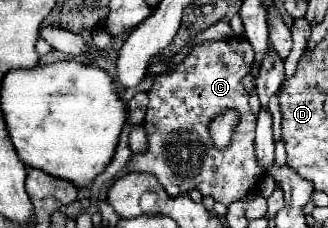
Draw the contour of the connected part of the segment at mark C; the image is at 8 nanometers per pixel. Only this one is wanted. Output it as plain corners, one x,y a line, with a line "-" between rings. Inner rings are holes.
244,37
242,39
226,39
226,41
202,41
192,47
188,57
182,63
178,63
174,71
154,77
154,83
148,91
148,109
146,109
146,119
144,119
144,129
146,129
150,145
148,145
146,153
132,155
128,169
154,173
156,179
166,189
166,193
170,193
170,195
180,195
180,193
198,189
198,191
202,191
204,197
212,195
216,201
230,205
230,203
242,199
244,195
252,193
264,175
264,169
258,163
256,151
254,151
256,115
252,113
252,109
248,105
248,93
242,83
242,79
250,71
252,63
254,63
254,49
-
228,109
236,111
240,121
234,127
230,145
226,149
216,149
212,143
212,137
208,133
208,123

